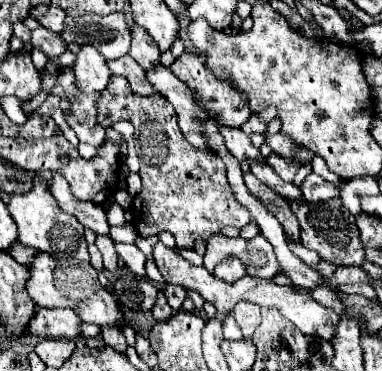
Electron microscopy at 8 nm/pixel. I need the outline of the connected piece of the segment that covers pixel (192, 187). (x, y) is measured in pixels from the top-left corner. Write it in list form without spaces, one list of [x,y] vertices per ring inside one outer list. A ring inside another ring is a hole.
[[[112,76],[98,100],[98,120],[104,128],[118,120],[128,120],[136,128],[136,152],[142,162],[138,172],[142,190],[134,196],[132,212],[138,236],[146,238],[160,232],[172,232],[178,248],[192,250],[196,240],[206,242],[222,226],[242,228],[250,222],[250,212],[232,194],[224,162],[216,154],[196,150],[184,140],[176,112],[164,96],[138,96],[128,88],[128,80]]]

